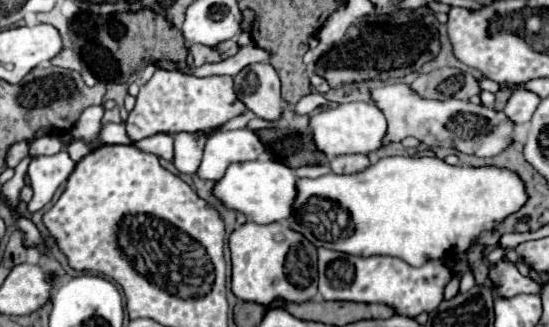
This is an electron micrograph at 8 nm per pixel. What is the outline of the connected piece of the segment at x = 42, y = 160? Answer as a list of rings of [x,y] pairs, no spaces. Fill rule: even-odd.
[[[65,151],[51,157],[35,157],[29,165],[29,181],[35,191],[35,203],[27,203],[29,213],[43,209],[55,195],[61,183],[67,181],[75,163]]]

